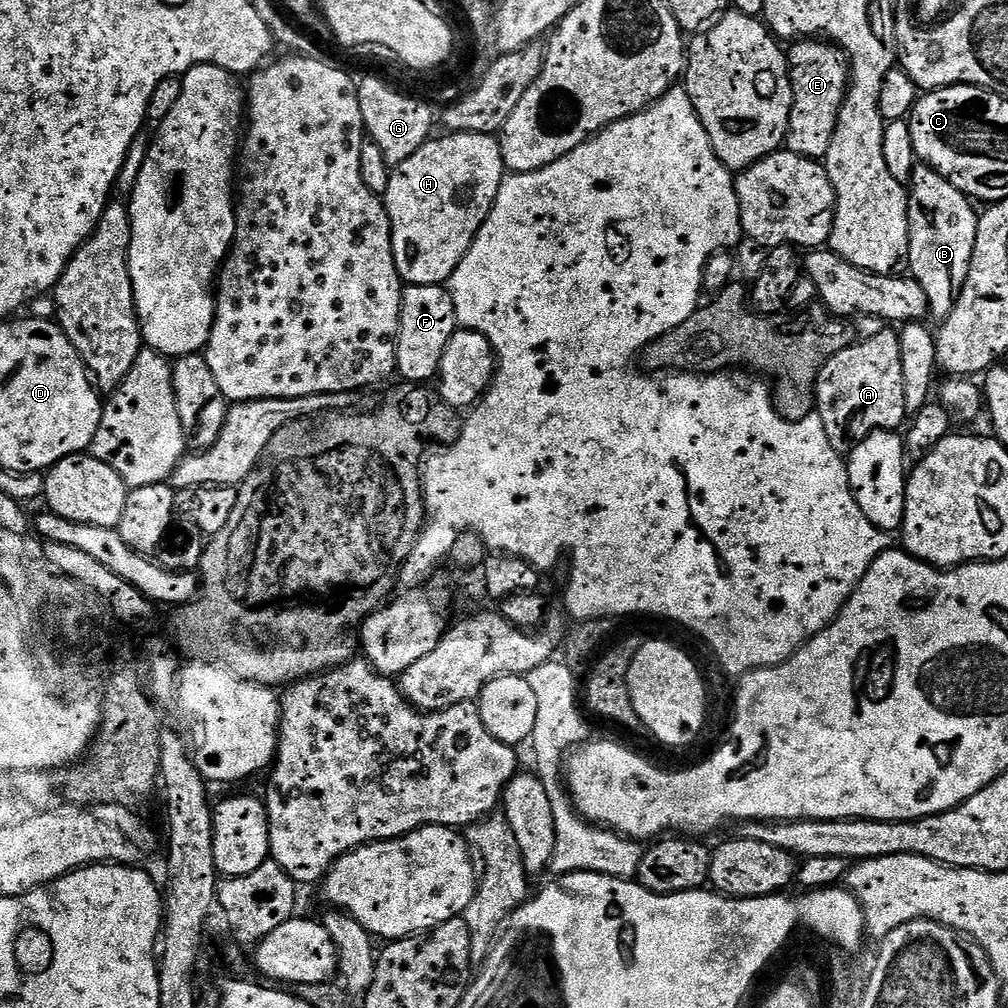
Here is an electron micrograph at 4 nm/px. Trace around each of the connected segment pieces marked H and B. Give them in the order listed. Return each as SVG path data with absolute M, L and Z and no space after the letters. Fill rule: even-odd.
M477 132L443 135L430 138L410 158L406 158L406 162L391 169L392 177L382 197L392 223L396 265L405 285L447 285L454 270L470 250L478 230L486 222L506 175L500 141L496 136Z
M917 163L916 169L912 171L910 181L910 200L918 211L924 215L924 220L928 223L928 228L919 228L913 226L910 230L910 242L908 243L907 267L910 269L910 275L926 290L928 298L928 307L931 315L937 318L949 316L954 310L956 299L962 294L962 290L968 281L970 266L972 265L972 255L976 245L976 235L978 234L978 212L974 207L973 201L964 193L960 192L942 174L938 174L929 168L927 164Z

